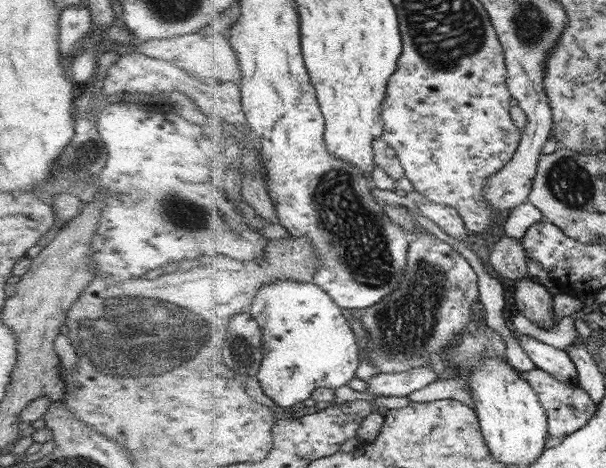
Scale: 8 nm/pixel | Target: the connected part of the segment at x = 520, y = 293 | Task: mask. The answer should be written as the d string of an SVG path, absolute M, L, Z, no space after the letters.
M531 276L517 280L514 299L516 307L519 308L518 312L522 312L533 324L538 322L540 326L545 326L545 330L554 327L554 297L537 280Z

